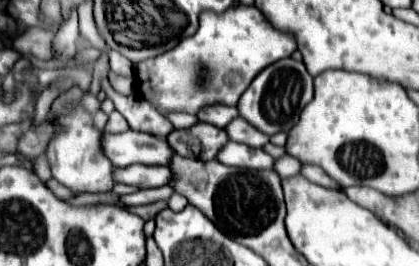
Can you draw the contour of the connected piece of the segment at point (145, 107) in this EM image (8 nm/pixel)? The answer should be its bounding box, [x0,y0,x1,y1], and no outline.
[103,81,175,137]

